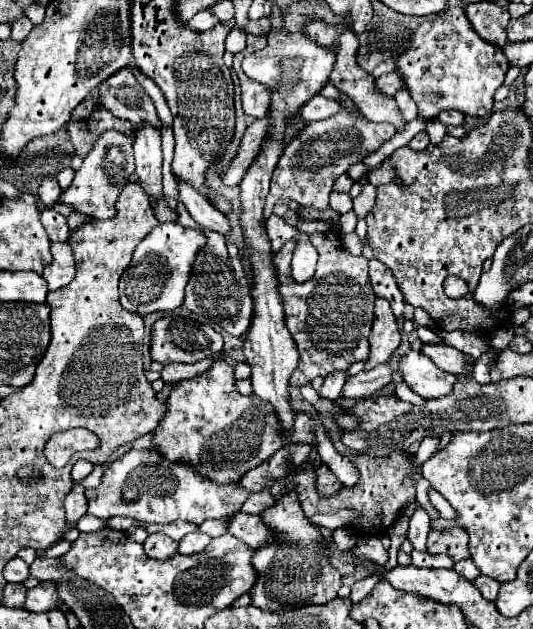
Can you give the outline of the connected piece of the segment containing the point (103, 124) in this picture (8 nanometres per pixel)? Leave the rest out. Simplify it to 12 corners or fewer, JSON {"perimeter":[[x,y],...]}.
{"perimeter":[[89,96],[73,110],[67,132],[79,156],[107,130],[133,136],[129,120],[115,118]]}

